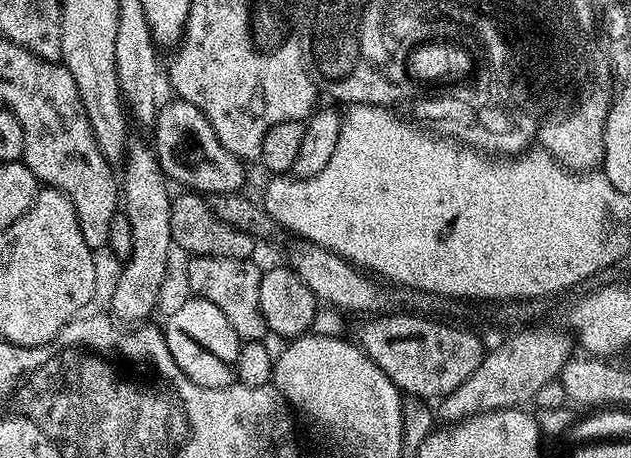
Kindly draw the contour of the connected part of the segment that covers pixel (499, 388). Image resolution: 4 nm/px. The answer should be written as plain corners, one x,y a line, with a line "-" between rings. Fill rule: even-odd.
535,325
514,330
517,332
510,339
503,340
494,351
492,348
483,357
479,369
475,369
475,373
467,377
467,381
463,381
459,389
444,396
436,404
435,411
442,424
458,423
461,419
484,411
532,404
539,389
560,376
563,365
567,365
574,354
574,340
564,330
561,332
553,327
531,326

